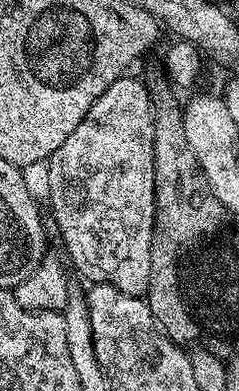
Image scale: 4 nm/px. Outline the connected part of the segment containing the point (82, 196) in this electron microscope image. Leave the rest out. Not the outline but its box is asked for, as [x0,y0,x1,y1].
[46,76,154,298]

